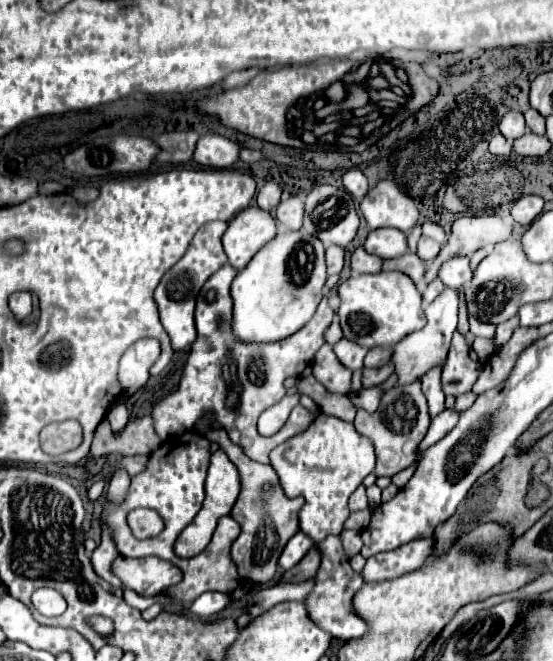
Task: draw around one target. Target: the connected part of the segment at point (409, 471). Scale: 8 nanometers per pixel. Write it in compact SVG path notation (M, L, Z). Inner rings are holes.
M413 464L412 466L394 475L391 478L392 483L396 485L399 489L403 488L407 484L408 480L410 480L410 478L413 476L414 471L416 471L416 468L416 465Z

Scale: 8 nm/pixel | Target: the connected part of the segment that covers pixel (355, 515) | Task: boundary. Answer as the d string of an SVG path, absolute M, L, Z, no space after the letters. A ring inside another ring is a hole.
M370 508L364 510L364 512L352 512L352 514L348 516L348 520L344 522L344 530L358 530L358 532L364 530L364 528L368 526L370 514L372 514Z

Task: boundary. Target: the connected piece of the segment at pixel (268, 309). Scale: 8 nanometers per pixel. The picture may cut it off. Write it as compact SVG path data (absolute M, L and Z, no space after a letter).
M304 230L276 234L232 282L236 336L244 342L272 342L298 332L314 316L322 300L324 282L326 262L322 242Z

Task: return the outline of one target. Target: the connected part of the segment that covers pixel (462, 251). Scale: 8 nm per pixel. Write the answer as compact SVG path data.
M462 216L452 224L448 242L432 262L428 272L440 270L440 266L454 256L470 256L484 244L496 244L510 238L510 226L498 216Z

